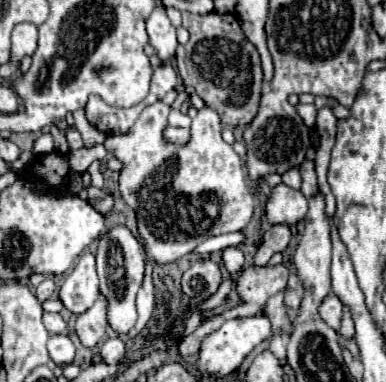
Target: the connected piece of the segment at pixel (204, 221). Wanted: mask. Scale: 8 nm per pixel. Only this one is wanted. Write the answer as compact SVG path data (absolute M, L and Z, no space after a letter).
M148 105L140 117L136 119L136 125L128 133L122 135L108 135L104 141L104 147L124 165L120 169L118 177L118 191L124 197L124 201L134 209L136 221L138 221L138 235L146 249L146 275L144 285L138 291L136 307L138 307L138 321L136 327L130 331L130 335L138 335L146 323L152 317L154 309L154 285L152 285L152 269L154 265L164 265L174 259L180 259L182 255L190 253L194 247L198 247L202 241L206 241L212 235L232 233L244 229L254 211L254 197L246 183L246 173L242 169L242 159L222 139L222 123L214 109L204 107L196 113L190 125L190 141L184 145L172 145L170 141L164 141L162 131L158 131L158 137L154 137L154 105Z

